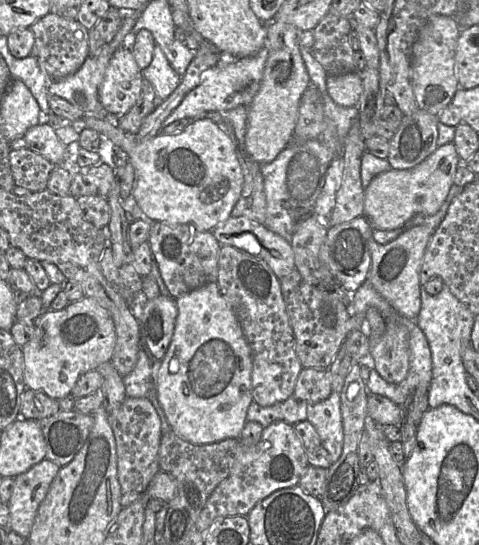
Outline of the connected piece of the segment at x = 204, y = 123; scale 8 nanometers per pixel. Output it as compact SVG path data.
M85 117L83 122L72 125L96 130L127 154L128 161L135 170L134 200L152 221L168 225L190 224L200 231L212 231L231 216L241 196L244 177L232 140L213 120L206 117L196 118L179 134L159 133L148 141L137 141L136 135L125 133L107 120Z

